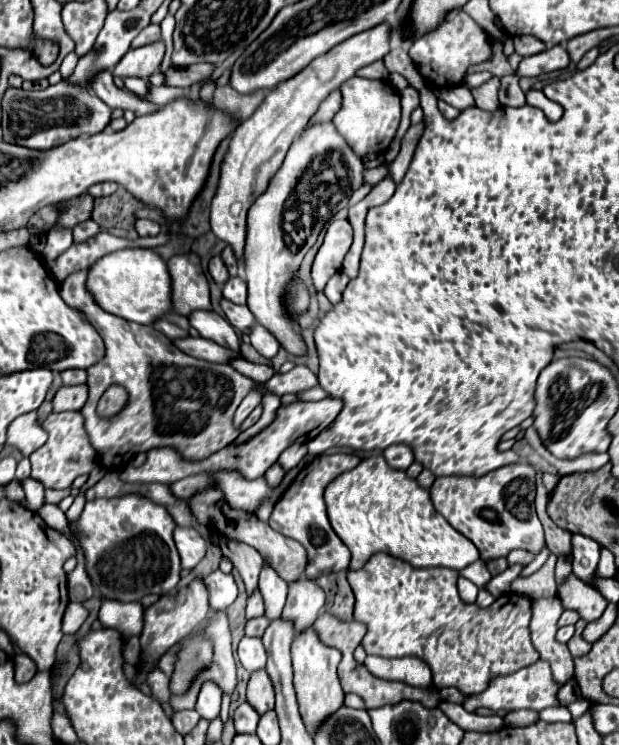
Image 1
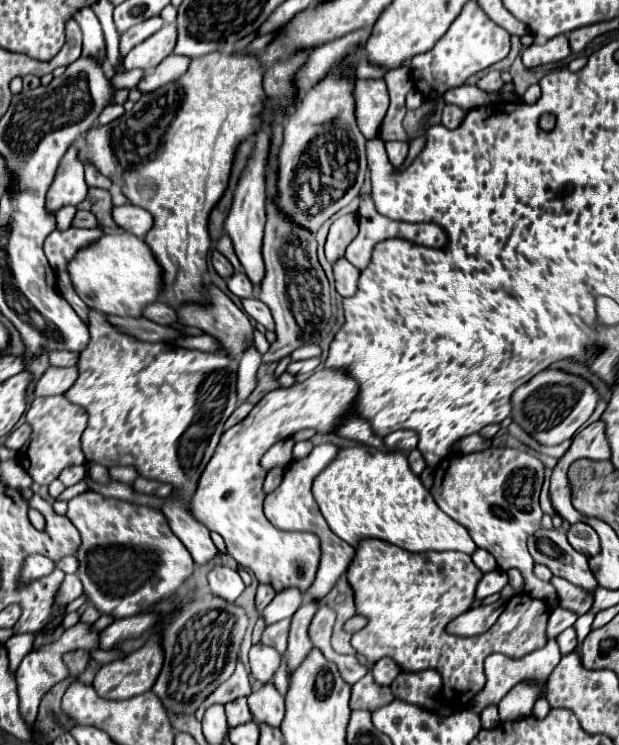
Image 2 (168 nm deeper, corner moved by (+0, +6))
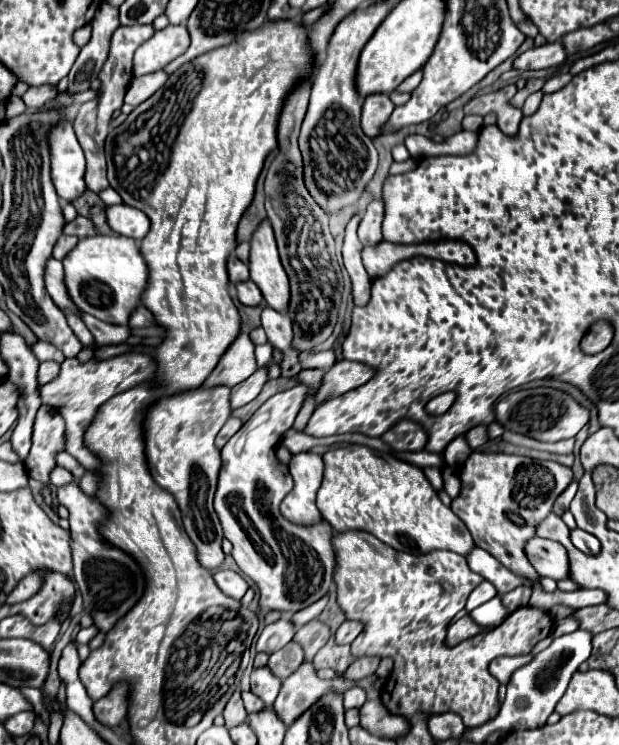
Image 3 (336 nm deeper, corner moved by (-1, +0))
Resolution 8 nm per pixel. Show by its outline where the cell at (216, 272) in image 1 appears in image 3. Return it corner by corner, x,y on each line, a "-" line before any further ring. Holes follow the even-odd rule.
235,253
229,255
227,259
227,273
229,273
229,281
231,283
241,283
241,281
247,281
249,279
249,269
245,263
241,263

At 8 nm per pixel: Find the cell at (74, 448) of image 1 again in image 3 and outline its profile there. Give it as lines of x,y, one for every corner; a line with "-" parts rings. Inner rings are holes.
41,405
33,425
33,445
25,459
27,475
49,485
49,473
55,469
55,457
61,451
65,451
65,421
53,407

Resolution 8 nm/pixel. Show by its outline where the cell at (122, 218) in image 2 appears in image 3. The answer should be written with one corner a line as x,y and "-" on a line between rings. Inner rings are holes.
125,203
107,207
107,223
115,233
131,237
135,241
143,239
149,231
149,217
143,211
129,207

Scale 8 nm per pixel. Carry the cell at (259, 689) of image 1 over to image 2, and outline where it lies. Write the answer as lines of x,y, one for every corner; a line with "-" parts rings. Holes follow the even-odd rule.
272,683
262,685
248,697
248,707
256,723
264,723
270,727
280,727
284,719
284,697
276,691

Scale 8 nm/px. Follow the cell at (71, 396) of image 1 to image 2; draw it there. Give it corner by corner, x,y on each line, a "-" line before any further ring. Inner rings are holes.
48,367
40,381
36,383
34,395
36,397
64,395
64,389
70,389
72,381
76,381
76,367

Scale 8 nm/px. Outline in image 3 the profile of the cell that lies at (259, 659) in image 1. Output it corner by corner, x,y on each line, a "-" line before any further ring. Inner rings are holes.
267,665
253,669
253,673
251,673
251,691
257,697
261,697
267,707
273,705
279,689
281,689
281,681

